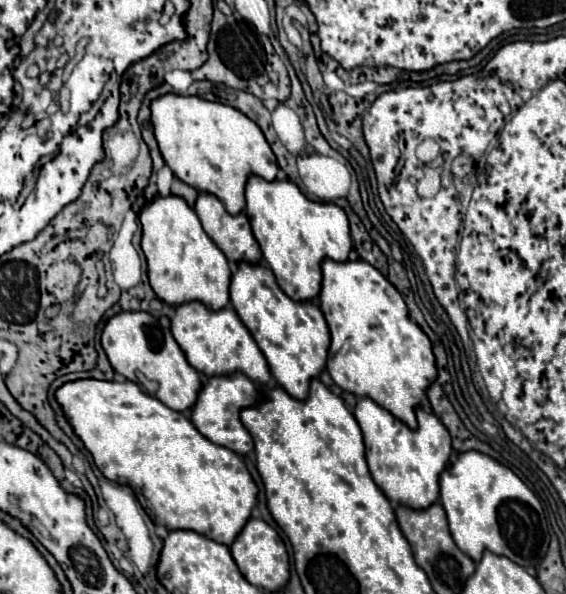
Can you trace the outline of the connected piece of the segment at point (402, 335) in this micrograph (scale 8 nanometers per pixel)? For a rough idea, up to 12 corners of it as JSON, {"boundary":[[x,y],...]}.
{"boundary":[[364,260],[322,262],[326,370],[416,428],[432,344]]}

